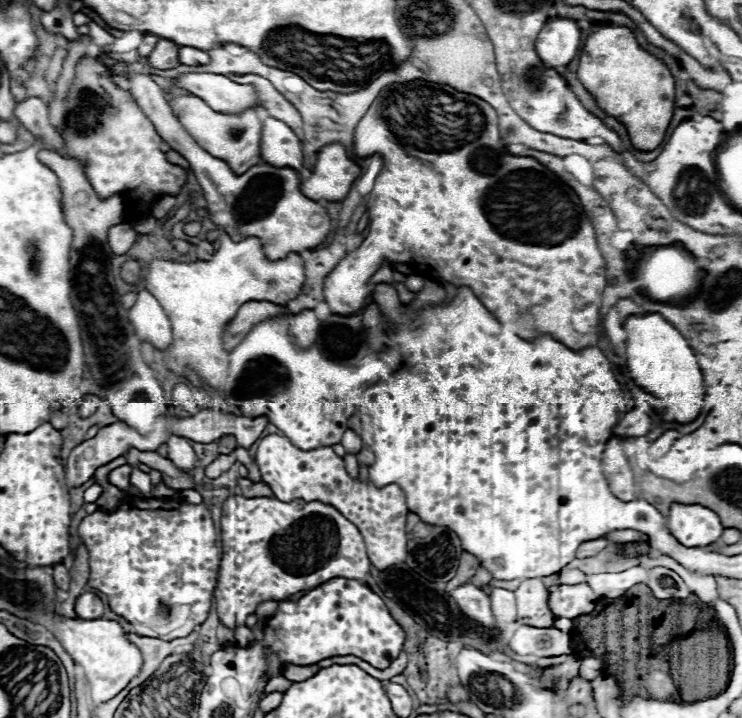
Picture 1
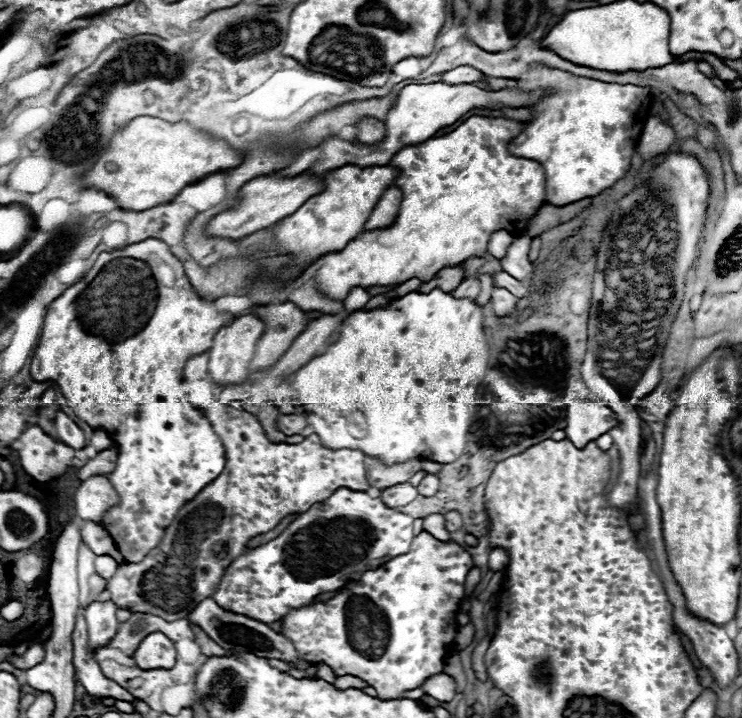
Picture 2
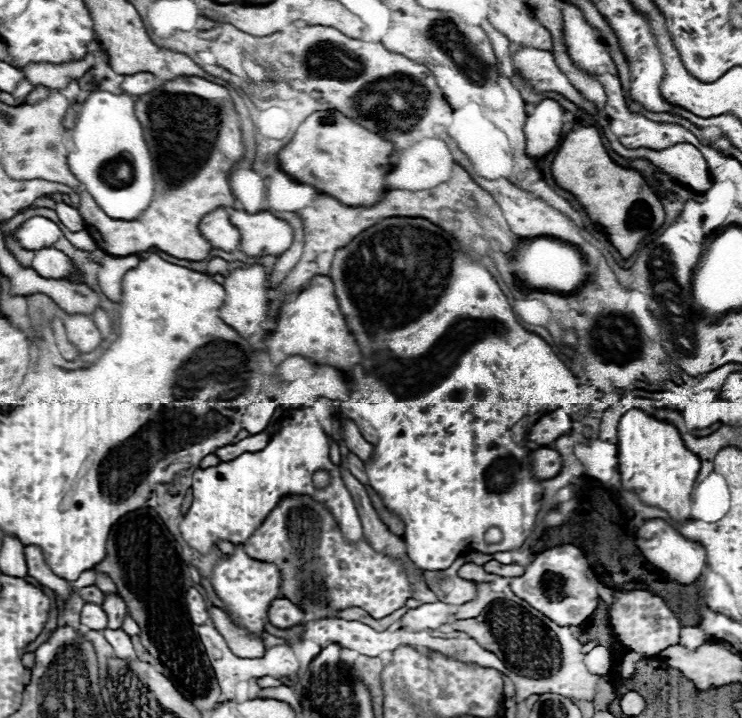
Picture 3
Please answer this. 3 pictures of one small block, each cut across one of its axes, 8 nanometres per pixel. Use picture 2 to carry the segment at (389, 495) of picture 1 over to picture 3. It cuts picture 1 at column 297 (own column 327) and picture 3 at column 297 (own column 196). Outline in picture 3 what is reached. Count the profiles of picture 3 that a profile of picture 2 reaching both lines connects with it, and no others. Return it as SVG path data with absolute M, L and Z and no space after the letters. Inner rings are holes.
M306 494L284 496L242 546L248 556L278 564L282 572L280 596L294 600L306 614L318 618L356 606L380 620L402 608L414 592L404 562L376 552L366 538L358 540L358 546L348 544L328 508Z

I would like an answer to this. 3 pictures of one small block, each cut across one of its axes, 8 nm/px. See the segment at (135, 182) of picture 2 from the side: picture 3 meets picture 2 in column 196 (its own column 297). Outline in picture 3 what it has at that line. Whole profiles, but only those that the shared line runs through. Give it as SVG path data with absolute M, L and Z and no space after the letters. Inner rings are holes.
M314 112L310 114L294 138L278 152L280 168L294 180L312 184L320 192L338 198L344 204L374 206L388 192L386 174L392 170L390 154L394 144L382 136L366 130L352 118L340 112Z

